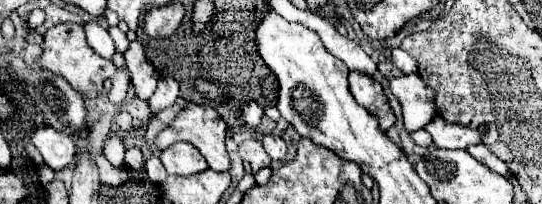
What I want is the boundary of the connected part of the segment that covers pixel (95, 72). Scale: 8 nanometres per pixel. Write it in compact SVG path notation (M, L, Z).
M76 23L54 25L44 33L42 55L36 59L36 67L44 69L48 73L56 73L56 75L64 77L78 93L84 93L84 99L100 97L106 79L114 79L114 83L120 83L120 95L122 97L126 97L128 85L130 85L130 71L128 69L118 69L114 65L114 61L108 61L108 59L100 57L88 45L82 25L76 25Z

